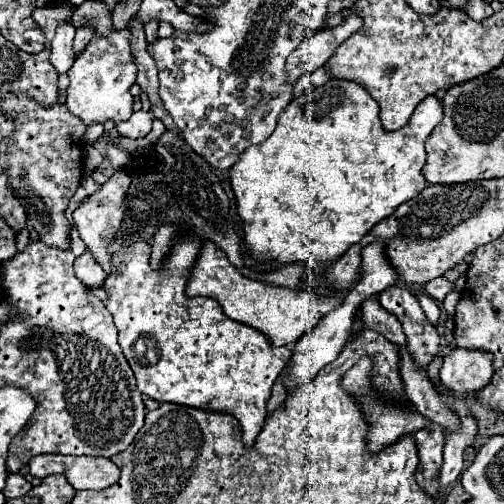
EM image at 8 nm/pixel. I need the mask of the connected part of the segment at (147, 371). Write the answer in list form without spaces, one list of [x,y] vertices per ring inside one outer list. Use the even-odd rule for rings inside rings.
[[[180,236],[176,240],[174,250],[168,254],[162,270],[154,272],[150,268],[150,244],[136,242],[134,246],[122,248],[114,254],[114,274],[106,278],[106,292],[110,300],[106,302],[108,312],[114,316],[114,326],[118,328],[118,342],[122,352],[134,370],[138,390],[158,402],[174,402],[182,406],[192,406],[208,412],[228,412],[232,414],[242,428],[244,446],[254,444],[266,420],[266,402],[272,394],[272,386],[280,372],[286,368],[292,352],[288,348],[274,348],[264,334],[258,330],[238,324],[222,314],[222,306],[218,306],[212,298],[188,298],[184,294],[190,268],[198,256],[200,240],[198,236]],[[136,342],[144,342],[144,354],[138,354]]]

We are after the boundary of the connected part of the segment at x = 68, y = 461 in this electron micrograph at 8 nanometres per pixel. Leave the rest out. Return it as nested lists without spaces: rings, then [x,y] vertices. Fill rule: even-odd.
[[[42,454],[32,458],[30,474],[40,480],[50,474],[64,474],[76,490],[104,490],[118,482],[120,468],[108,458]]]

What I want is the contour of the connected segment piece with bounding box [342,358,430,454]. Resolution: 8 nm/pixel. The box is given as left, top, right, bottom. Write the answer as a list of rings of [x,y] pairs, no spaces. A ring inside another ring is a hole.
[[[362,358],[358,360],[346,374],[344,374],[344,382],[342,388],[352,394],[352,398],[356,398],[358,406],[364,412],[364,418],[368,422],[368,434],[366,434],[366,444],[370,448],[370,454],[378,454],[382,452],[386,446],[394,444],[398,438],[408,436],[408,434],[416,434],[422,426],[428,426],[430,420],[424,418],[422,414],[418,414],[412,408],[412,402],[398,402],[398,398],[386,398],[384,394],[380,394],[374,384],[372,384],[372,358]]]

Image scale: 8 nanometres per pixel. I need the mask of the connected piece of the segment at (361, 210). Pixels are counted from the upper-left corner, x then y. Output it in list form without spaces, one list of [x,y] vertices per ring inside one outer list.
[[[330,80],[324,86],[302,94],[298,98],[294,98],[288,108],[280,114],[278,118],[278,126],[276,130],[270,134],[270,138],[258,146],[250,146],[240,154],[240,160],[230,168],[230,186],[236,198],[236,212],[242,220],[242,228],[244,228],[244,240],[248,246],[248,252],[254,260],[258,262],[266,262],[266,260],[276,260],[276,262],[332,262],[338,260],[352,244],[360,242],[362,236],[366,236],[380,220],[388,218],[390,214],[394,214],[394,210],[408,202],[410,198],[418,196],[424,188],[426,188],[426,180],[422,178],[422,168],[426,162],[426,152],[424,152],[424,142],[428,138],[428,134],[442,122],[442,104],[440,100],[436,100],[434,96],[428,96],[424,102],[420,102],[420,106],[414,110],[414,116],[410,118],[410,122],[396,130],[396,132],[386,132],[380,124],[378,118],[378,102],[366,94],[366,90],[356,84],[356,82],[348,82],[348,80]]]

